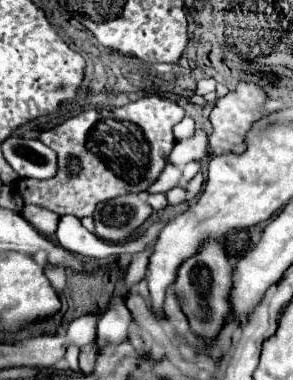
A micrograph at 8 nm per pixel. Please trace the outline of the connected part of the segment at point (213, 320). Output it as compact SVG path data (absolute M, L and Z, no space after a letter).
M206 240L206 244L202 244L202 248L198 248L194 256L190 256L190 260L184 260L180 264L174 290L180 298L180 306L184 314L190 320L192 330L198 336L204 336L206 340L210 340L216 336L218 328L222 326L224 316L230 312L230 306L228 306L228 292L232 286L230 282L232 282L232 266L226 258L226 252L220 240Z

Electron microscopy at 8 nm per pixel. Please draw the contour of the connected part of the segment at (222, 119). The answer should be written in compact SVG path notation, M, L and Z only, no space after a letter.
M240 82L240 86L220 98L210 112L210 146L214 152L236 150L242 152L244 134L250 130L252 122L262 118L264 114L258 106L266 100L264 92L258 84Z

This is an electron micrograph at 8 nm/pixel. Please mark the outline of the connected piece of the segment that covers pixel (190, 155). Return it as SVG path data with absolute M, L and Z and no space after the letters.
M196 130L196 134L190 140L182 140L172 148L168 164L182 168L184 164L188 164L192 160L200 160L206 154L206 144L208 144L206 132Z

